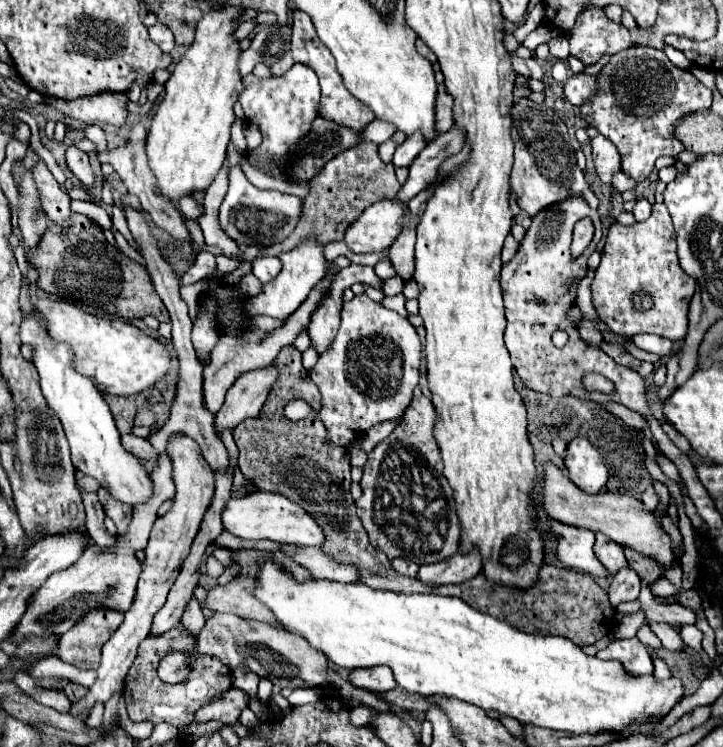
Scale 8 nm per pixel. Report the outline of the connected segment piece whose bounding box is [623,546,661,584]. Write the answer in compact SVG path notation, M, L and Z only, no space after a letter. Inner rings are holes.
M623 546L623 552L627 556L629 566L639 574L639 578L645 578L651 584L651 582L655 582L661 576L661 572L657 568L657 562L653 558L649 558L645 554L637 554L637 550L627 548L627 546Z

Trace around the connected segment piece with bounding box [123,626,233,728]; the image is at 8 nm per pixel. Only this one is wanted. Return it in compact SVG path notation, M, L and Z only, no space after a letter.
M175 626L161 636L149 634L141 642L139 654L137 654L129 674L127 674L125 692L123 692L123 698L125 698L127 712L129 712L131 720L135 720L135 722L149 720L153 724L167 722L167 724L173 724L177 728L183 728L183 726L191 724L197 708L205 706L213 696L219 696L233 686L233 678L231 678L229 668L213 656L199 656L193 662L193 670L183 684L173 684L171 686L171 684L161 682L159 676L157 676L157 664L167 654L167 650L171 650L171 648L173 650L189 650L191 646L193 646L193 638L189 638L185 628L181 628L181 626Z

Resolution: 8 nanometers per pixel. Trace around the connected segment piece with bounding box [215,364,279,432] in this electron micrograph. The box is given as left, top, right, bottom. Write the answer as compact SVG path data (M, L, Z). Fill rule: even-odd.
M275 364L241 374L229 388L225 404L215 416L217 432L223 428L235 428L249 416L257 416L269 396L269 390L273 388L273 382L277 380L277 374L279 366Z

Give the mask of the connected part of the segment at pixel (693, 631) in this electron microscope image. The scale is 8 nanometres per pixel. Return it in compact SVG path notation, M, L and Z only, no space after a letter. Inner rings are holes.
M693 624L693 626L681 626L681 638L683 638L683 642L689 646L689 648L693 648L693 650L697 650L697 652L701 652L703 648L701 648L701 638L703 638L703 634L701 634L701 630Z

